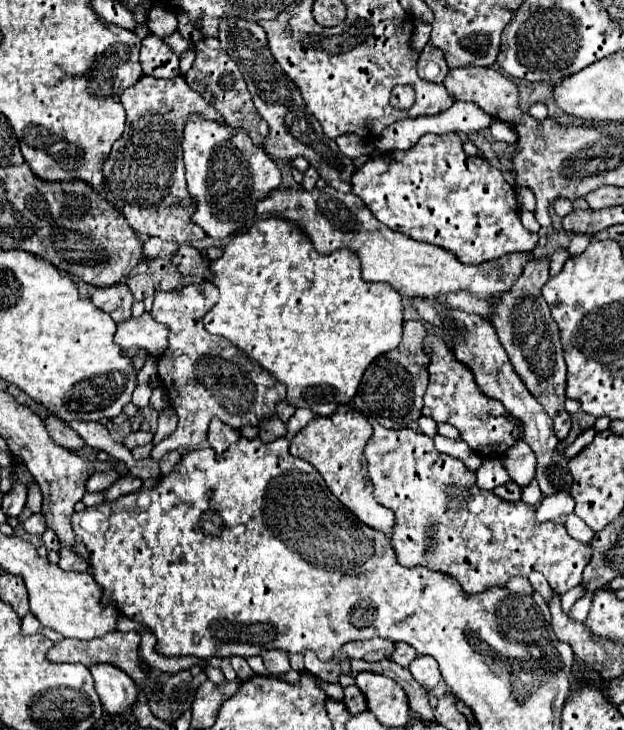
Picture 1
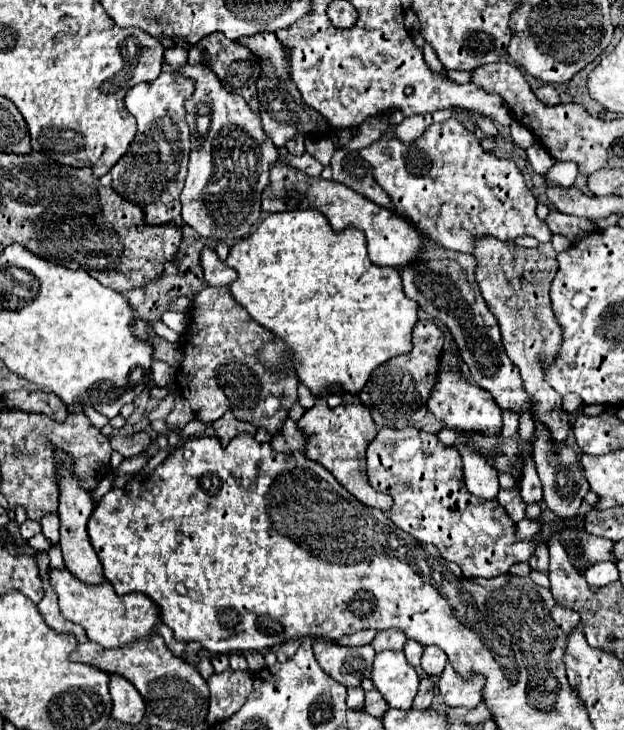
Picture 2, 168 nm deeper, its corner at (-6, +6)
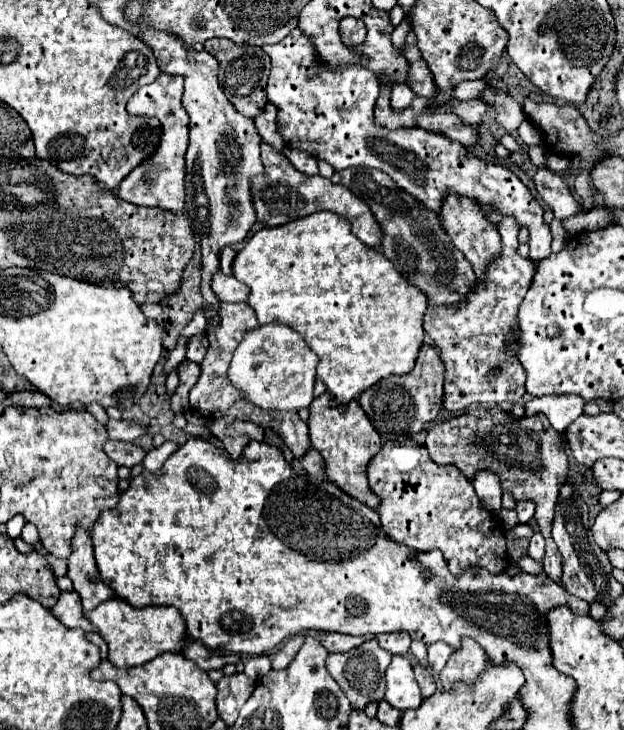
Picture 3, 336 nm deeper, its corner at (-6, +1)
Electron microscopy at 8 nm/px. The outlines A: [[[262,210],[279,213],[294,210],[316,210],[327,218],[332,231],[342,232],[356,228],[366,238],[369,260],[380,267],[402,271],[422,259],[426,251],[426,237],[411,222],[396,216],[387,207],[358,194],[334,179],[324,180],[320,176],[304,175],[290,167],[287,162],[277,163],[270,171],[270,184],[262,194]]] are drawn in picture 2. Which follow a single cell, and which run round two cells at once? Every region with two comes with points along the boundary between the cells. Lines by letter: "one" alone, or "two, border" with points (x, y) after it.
A: one

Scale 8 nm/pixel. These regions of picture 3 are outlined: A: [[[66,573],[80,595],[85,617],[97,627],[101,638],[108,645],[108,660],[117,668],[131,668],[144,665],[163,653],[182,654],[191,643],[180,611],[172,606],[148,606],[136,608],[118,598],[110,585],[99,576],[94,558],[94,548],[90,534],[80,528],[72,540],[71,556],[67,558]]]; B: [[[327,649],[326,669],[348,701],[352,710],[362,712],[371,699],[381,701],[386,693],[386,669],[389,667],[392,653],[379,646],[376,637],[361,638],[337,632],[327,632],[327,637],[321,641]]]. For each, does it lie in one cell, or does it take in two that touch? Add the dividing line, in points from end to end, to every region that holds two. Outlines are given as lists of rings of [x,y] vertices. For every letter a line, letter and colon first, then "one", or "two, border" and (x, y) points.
A: two, border (117, 598), (105, 600), (84, 613)
B: two, border (366, 640), (347, 651), (330, 654)

